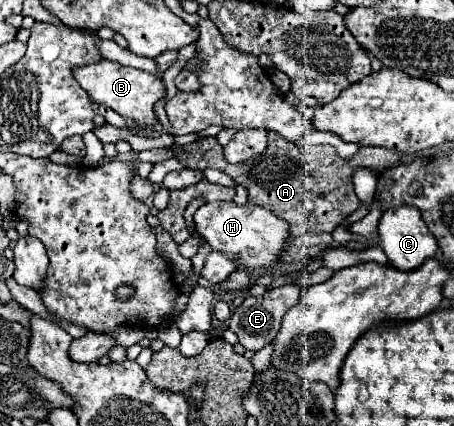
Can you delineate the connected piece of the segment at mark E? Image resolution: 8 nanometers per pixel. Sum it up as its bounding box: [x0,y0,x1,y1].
[228,285,300,351]

